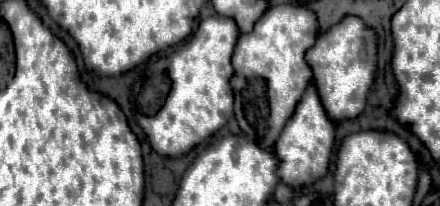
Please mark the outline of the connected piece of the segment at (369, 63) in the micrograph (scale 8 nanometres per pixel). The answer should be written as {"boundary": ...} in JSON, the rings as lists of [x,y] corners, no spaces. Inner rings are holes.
{"boundary":[[[347,16],[343,22],[335,24],[331,30],[321,34],[313,48],[307,50],[305,60],[313,70],[313,86],[319,92],[321,106],[333,122],[357,118],[367,100],[367,92],[373,84],[375,64],[377,64],[377,40],[375,34],[365,28],[361,18]]]}

